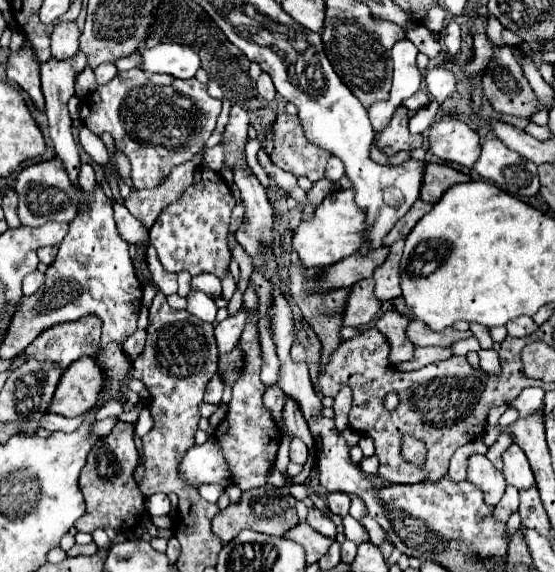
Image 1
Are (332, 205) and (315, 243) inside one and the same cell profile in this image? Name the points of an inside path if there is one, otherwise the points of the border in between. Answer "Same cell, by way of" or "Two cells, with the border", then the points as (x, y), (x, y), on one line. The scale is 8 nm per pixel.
Same cell, by way of (329, 228)

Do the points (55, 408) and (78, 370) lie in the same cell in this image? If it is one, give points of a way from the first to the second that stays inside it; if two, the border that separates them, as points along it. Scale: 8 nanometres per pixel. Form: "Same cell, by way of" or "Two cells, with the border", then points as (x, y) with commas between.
Same cell, by way of (67, 392)

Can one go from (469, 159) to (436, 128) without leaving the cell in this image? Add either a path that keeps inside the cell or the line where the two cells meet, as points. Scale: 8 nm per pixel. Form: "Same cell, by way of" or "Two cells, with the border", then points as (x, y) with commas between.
Same cell, by way of (457, 142)

